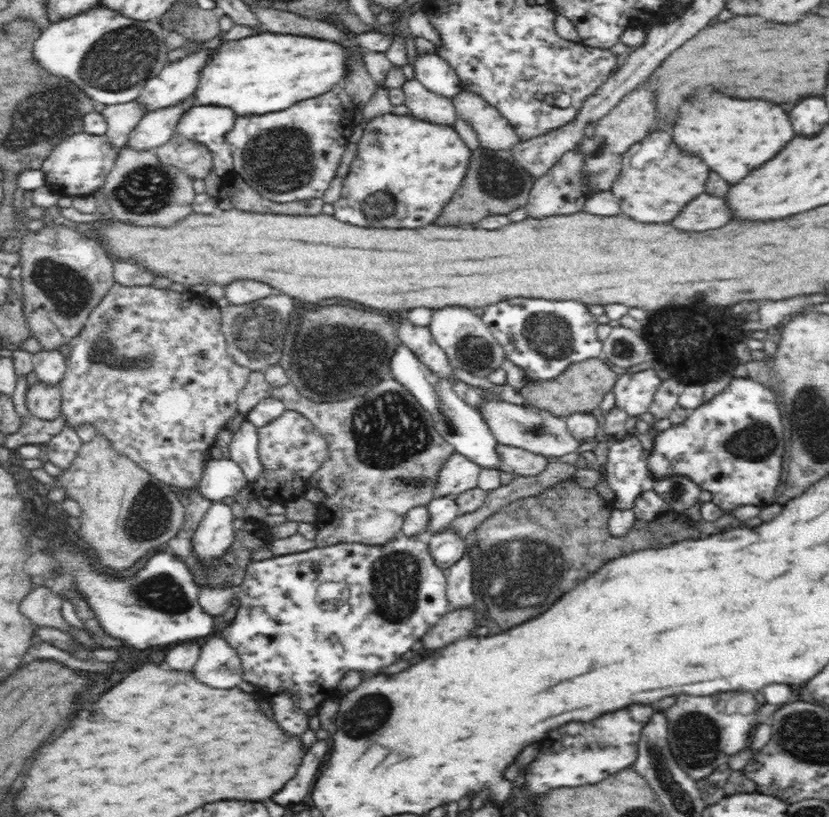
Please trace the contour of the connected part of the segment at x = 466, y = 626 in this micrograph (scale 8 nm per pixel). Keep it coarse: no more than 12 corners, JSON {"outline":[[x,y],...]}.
{"outline":[[472,610],[447,612],[424,638],[426,648],[442,648],[470,634]]}

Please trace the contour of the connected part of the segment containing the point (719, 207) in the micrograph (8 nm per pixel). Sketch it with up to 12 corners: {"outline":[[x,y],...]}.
{"outline":[[694,198],[672,226],[712,230],[730,220],[724,198]]}

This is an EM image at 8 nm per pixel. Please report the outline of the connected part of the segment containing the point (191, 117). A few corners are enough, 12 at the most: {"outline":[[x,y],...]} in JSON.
{"outline":[[196,105],[176,133],[206,145],[213,170],[233,171],[226,136],[236,113],[224,106]]}

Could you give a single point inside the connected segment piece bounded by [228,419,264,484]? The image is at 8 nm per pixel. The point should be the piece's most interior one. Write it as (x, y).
(243, 447)

